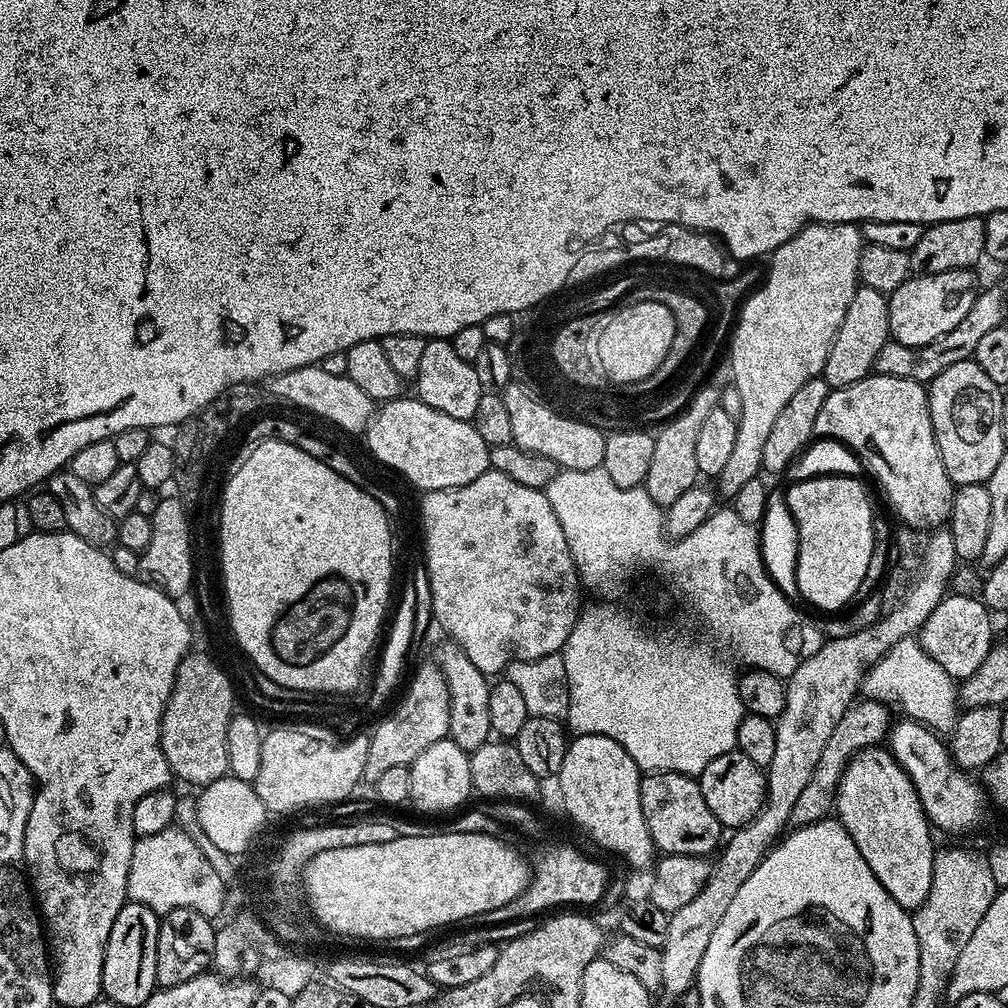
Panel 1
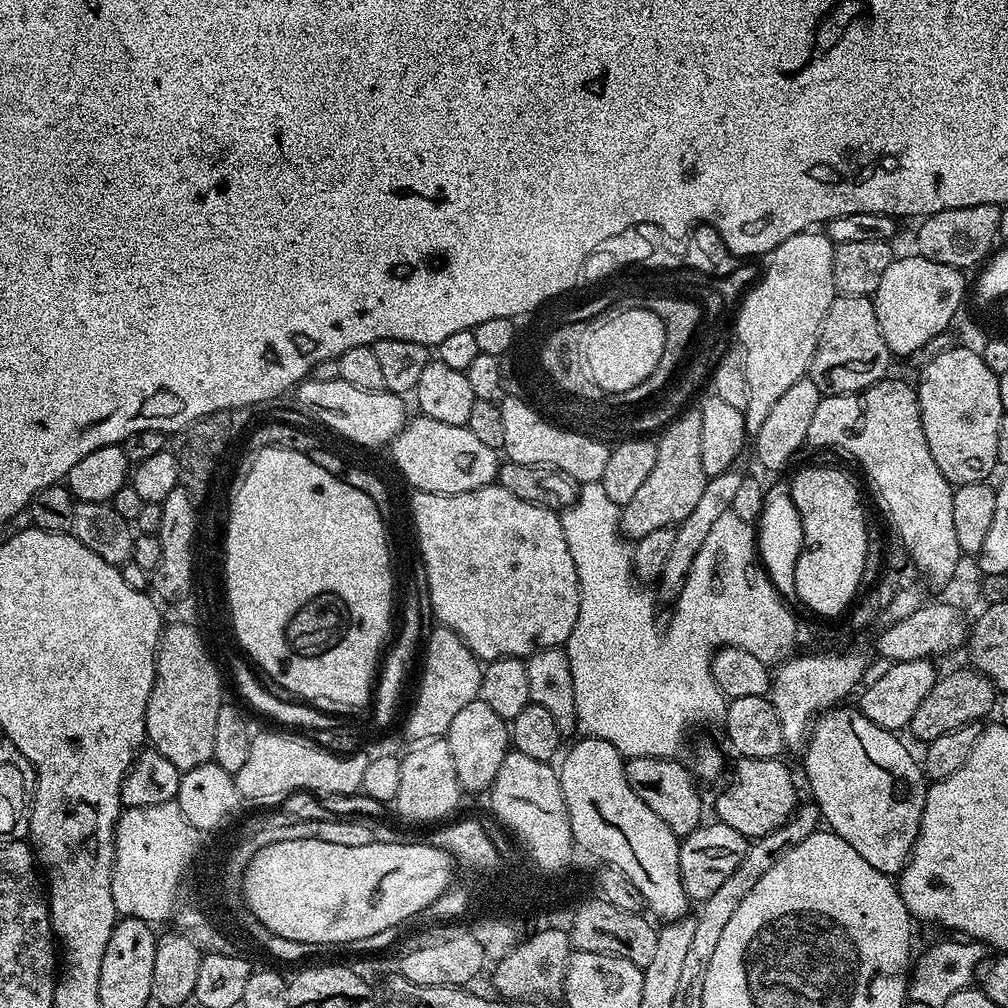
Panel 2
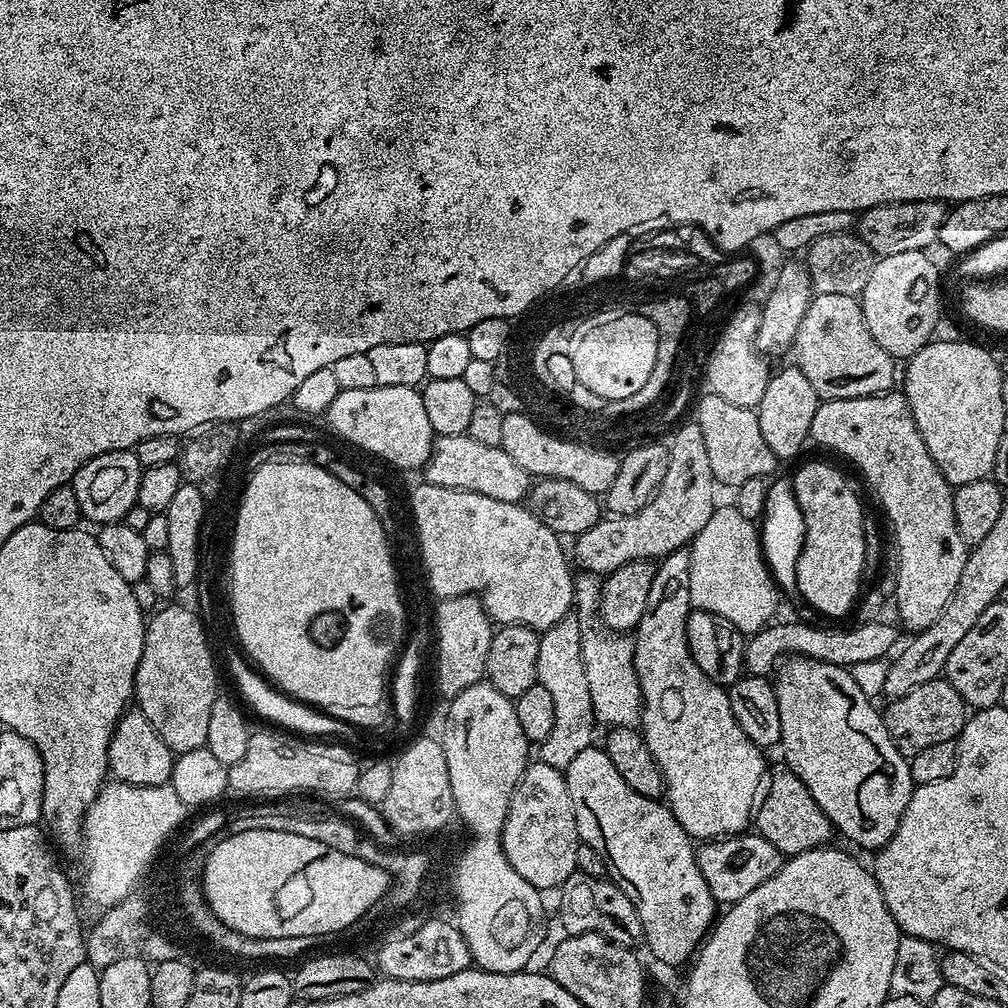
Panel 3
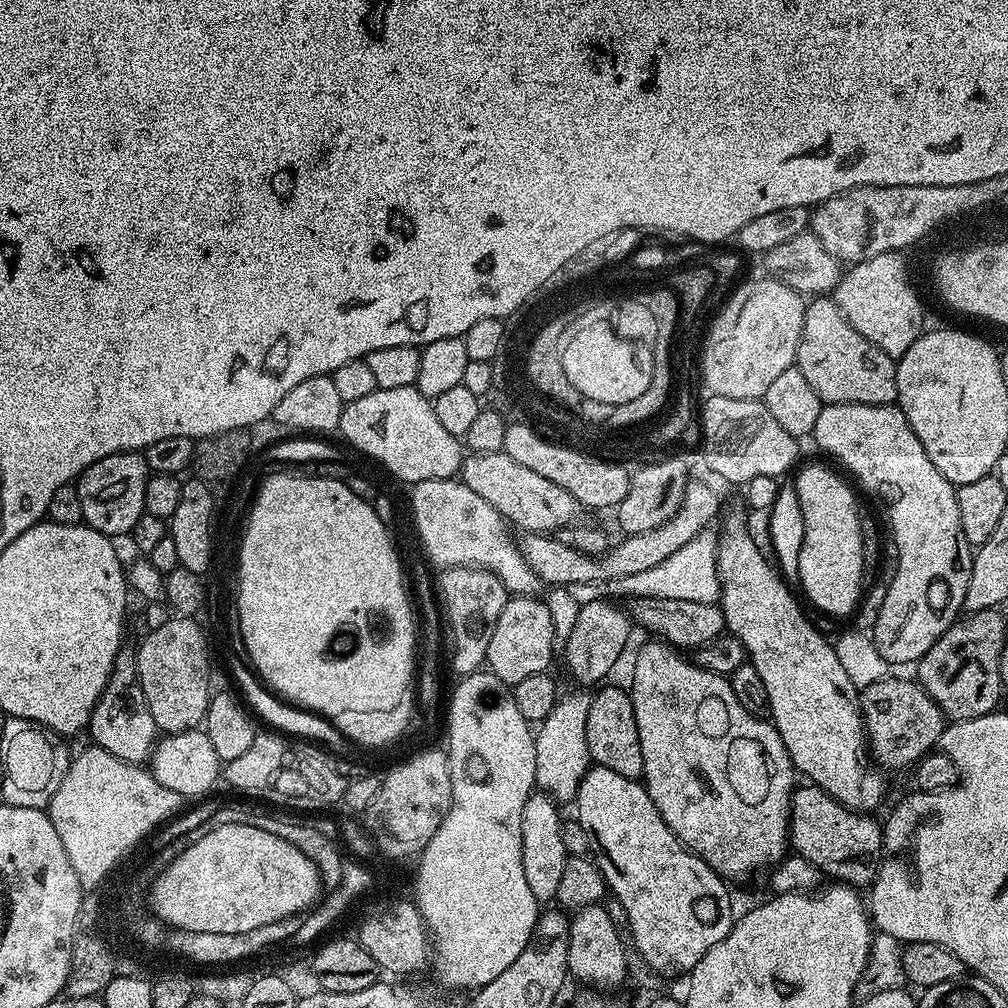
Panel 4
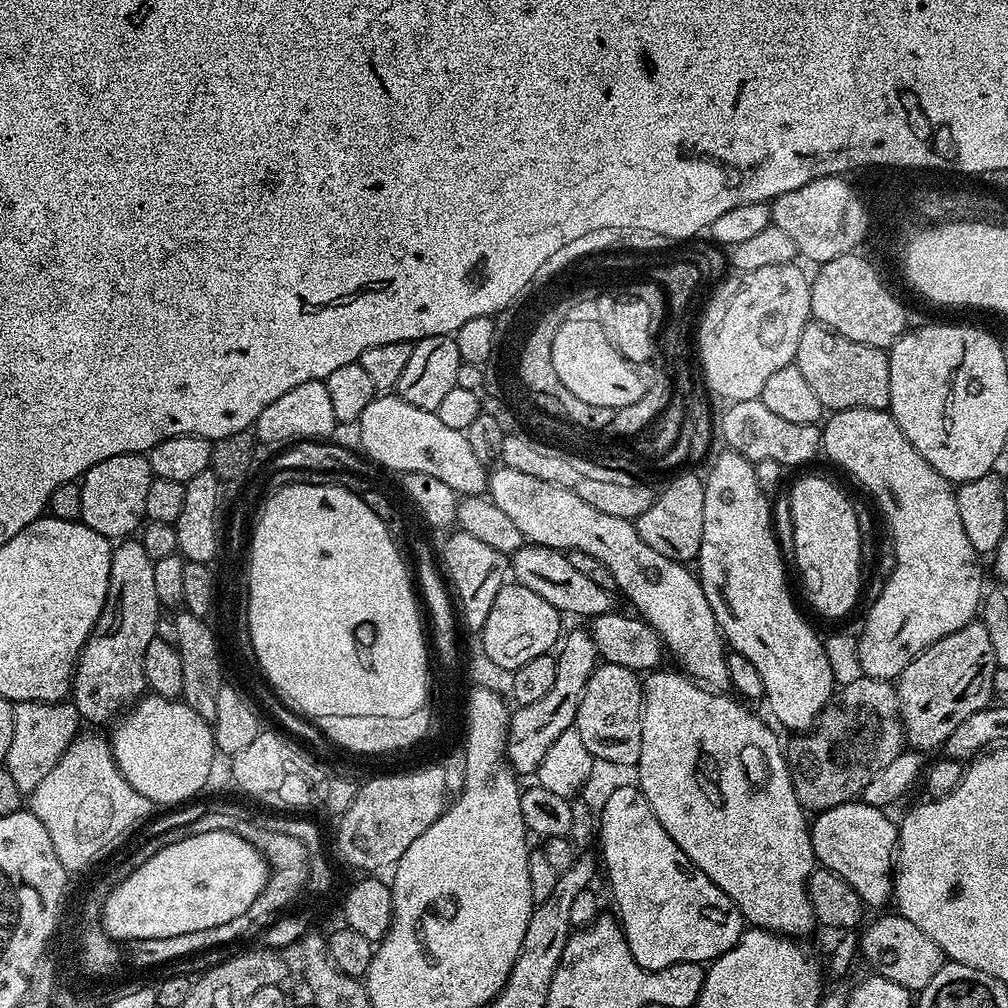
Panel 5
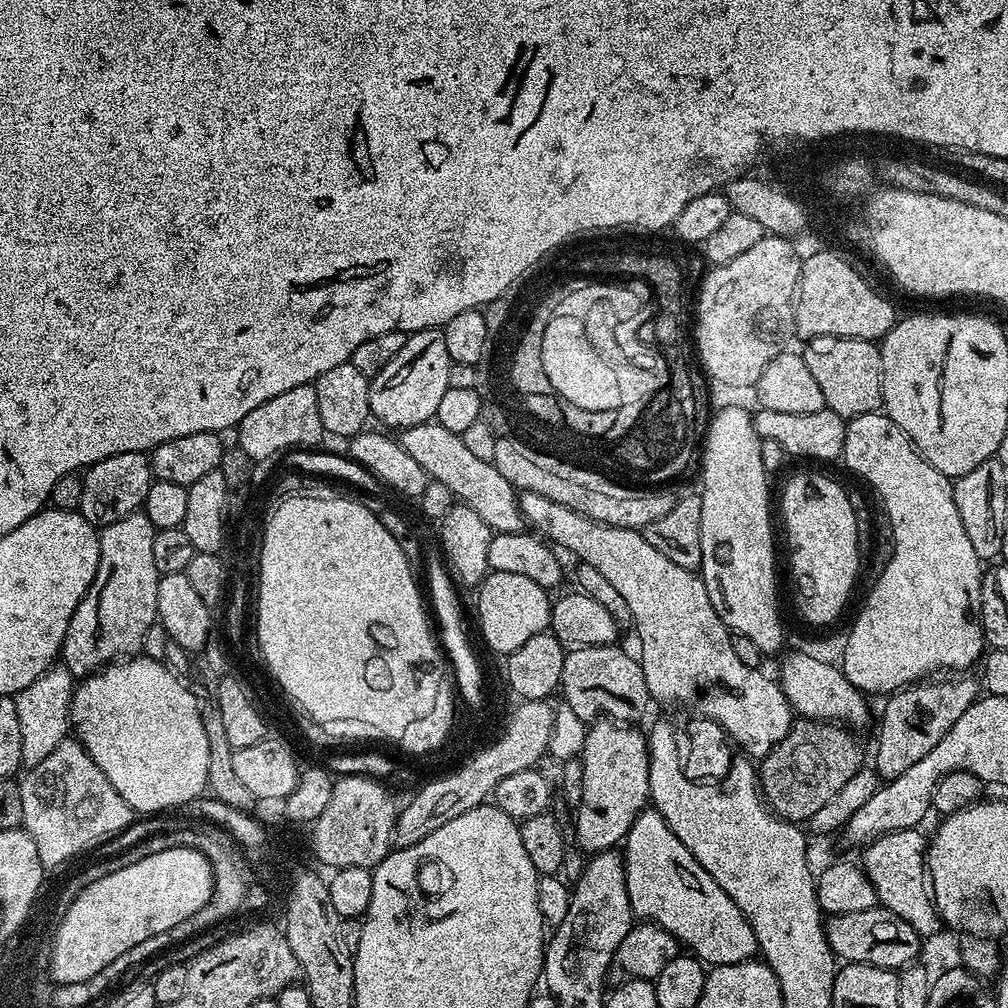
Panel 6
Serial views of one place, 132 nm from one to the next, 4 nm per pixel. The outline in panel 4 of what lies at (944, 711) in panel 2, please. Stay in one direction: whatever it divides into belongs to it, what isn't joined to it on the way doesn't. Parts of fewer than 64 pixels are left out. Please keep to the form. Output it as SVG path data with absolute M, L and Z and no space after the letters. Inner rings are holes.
M894 674L862 689L860 713L864 716L864 735L871 759L884 770L911 769L939 745L946 727L944 712L924 687L915 679L899 680Z

